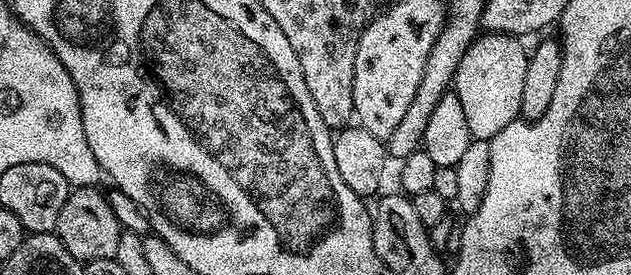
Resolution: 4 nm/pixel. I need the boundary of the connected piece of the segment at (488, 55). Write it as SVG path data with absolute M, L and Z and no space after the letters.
M491 33L477 34L476 40L462 53L462 61L458 61L458 73L454 77L452 87L458 101L462 101L462 110L466 112L466 129L470 129L473 140L491 141L495 135L502 133L506 125L521 118L522 89L526 78L529 48L523 47L521 40L514 35L493 35Z

